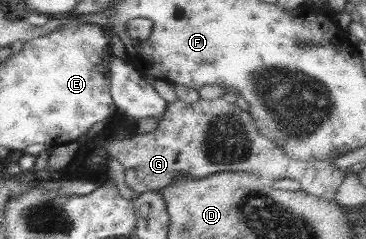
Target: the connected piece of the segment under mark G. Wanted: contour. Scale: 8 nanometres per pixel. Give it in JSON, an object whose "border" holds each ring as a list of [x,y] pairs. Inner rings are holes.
{"border":[[[175,99],[166,103],[158,126],[145,135],[135,134],[120,141],[105,141],[102,153],[116,160],[124,168],[124,185],[138,196],[148,191],[158,191],[179,177],[202,179],[215,173],[240,172],[254,174],[273,184],[276,180],[299,181],[308,170],[310,184],[316,182],[316,192],[322,199],[332,200],[338,186],[346,177],[344,170],[332,165],[333,158],[316,161],[290,159],[280,146],[263,138],[253,124],[250,113],[240,110],[236,103],[222,99],[198,99],[192,103]],[[192,132],[192,136],[182,136]],[[322,168],[322,178],[318,176]]]}

